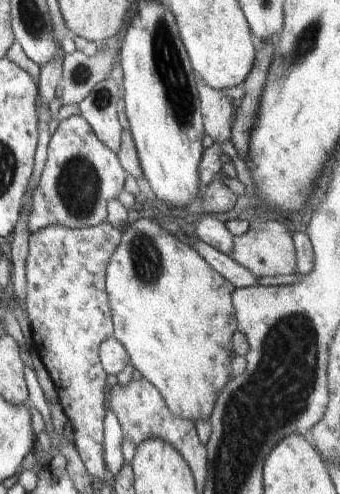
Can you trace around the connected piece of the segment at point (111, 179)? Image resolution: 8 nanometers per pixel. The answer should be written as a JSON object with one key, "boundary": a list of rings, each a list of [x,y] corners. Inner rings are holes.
{"boundary":[[[82,115],[61,120],[51,136],[43,171],[33,190],[30,234],[54,225],[85,229],[106,222],[106,204],[124,190],[127,175],[118,155],[96,138]]]}

